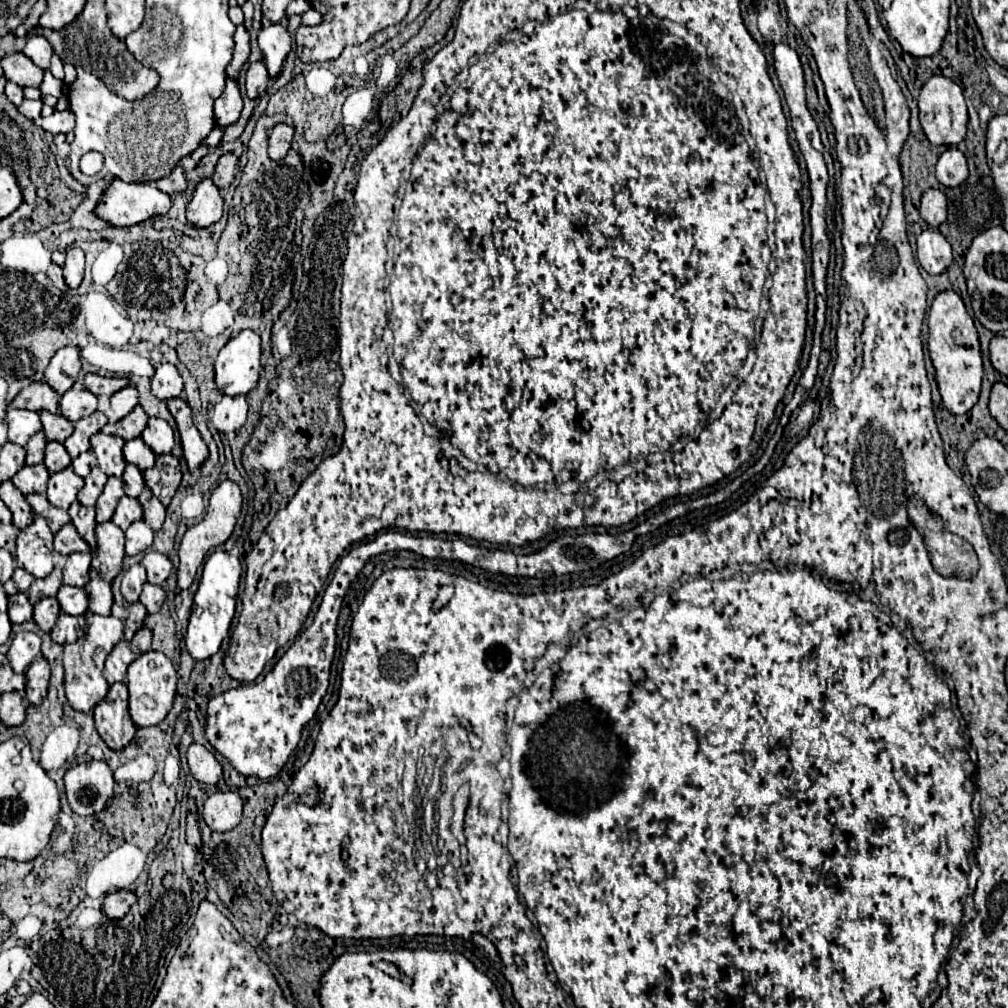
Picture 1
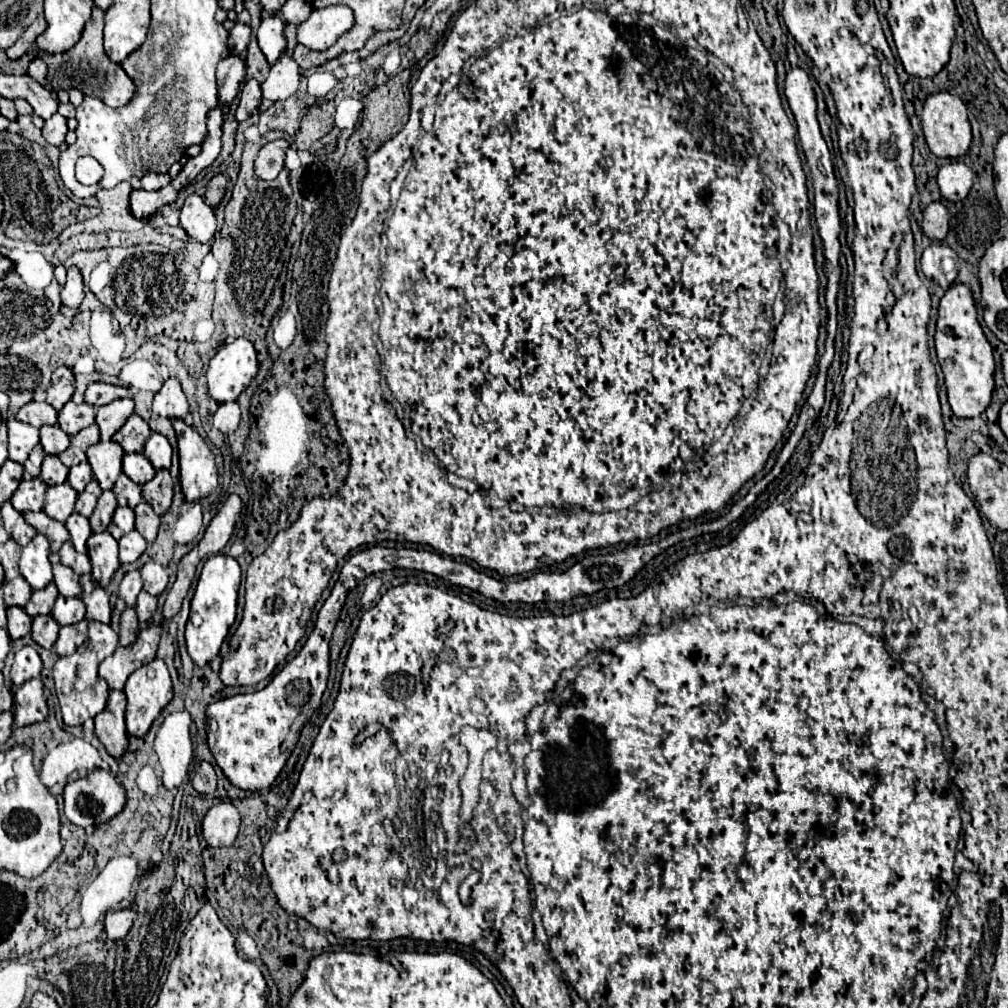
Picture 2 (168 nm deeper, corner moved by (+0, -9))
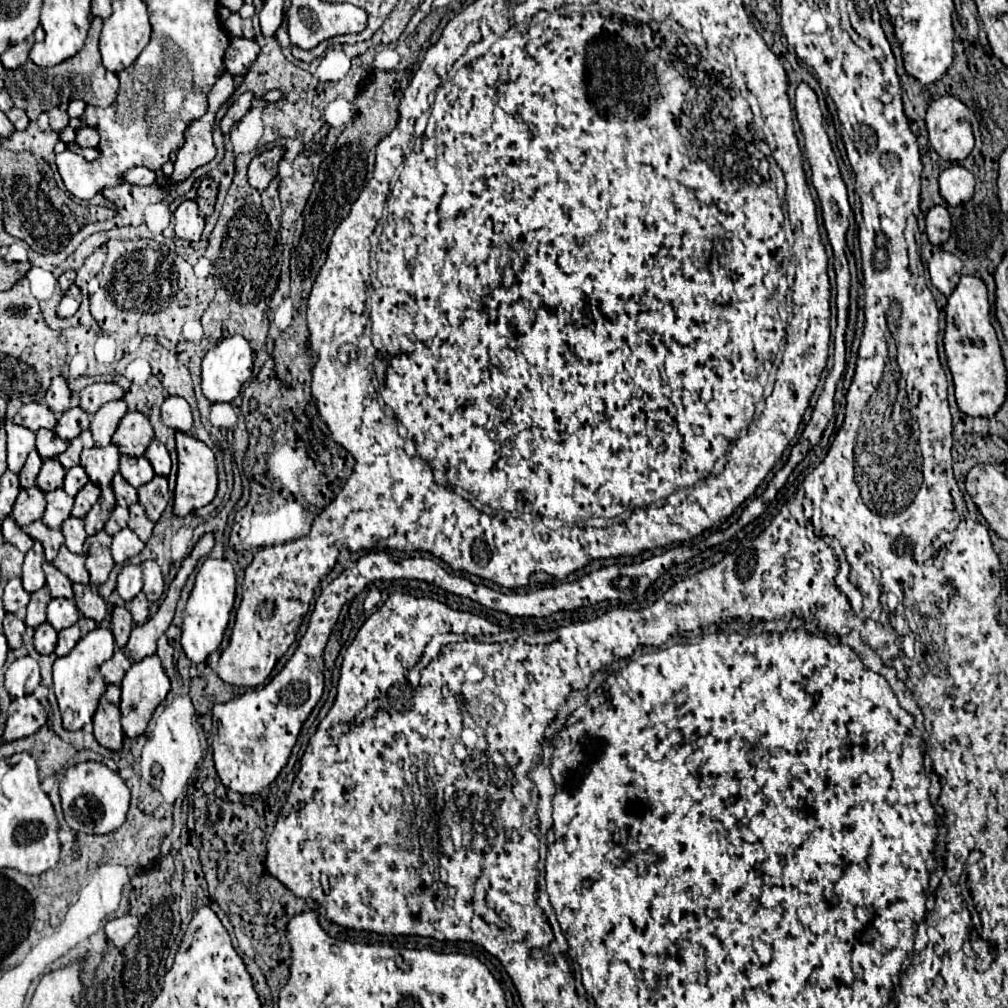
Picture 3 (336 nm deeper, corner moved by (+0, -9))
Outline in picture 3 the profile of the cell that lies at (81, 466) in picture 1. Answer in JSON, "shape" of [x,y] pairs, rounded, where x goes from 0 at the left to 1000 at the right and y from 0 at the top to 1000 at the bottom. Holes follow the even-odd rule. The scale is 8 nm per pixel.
{"shape":[[[71,463],[71,465],[67,465],[65,467],[65,473],[63,473],[63,487],[69,491],[69,493],[73,493],[83,481],[87,479],[87,471],[85,471],[85,467],[83,467],[83,463]]]}

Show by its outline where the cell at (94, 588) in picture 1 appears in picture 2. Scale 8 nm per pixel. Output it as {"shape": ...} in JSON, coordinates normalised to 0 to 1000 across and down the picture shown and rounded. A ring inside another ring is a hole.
{"shape":[[[81,578],[79,594],[85,600],[85,614],[97,618],[109,618],[109,596],[101,582],[93,578]]]}

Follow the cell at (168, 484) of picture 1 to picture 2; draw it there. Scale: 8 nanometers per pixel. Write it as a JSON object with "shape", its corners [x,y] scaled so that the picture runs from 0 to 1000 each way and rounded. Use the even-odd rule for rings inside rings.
{"shape":[[[157,465],[153,475],[147,477],[145,481],[141,481],[141,493],[145,499],[151,501],[151,505],[157,511],[163,511],[171,499],[171,473],[167,469],[167,465]]]}

